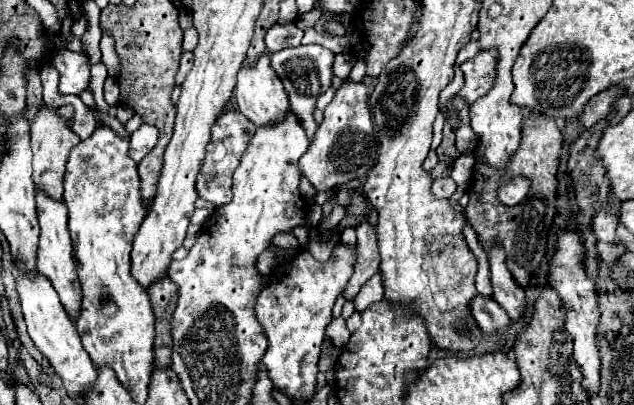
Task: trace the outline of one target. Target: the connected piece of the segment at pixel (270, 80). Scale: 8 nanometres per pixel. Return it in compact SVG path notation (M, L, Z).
M267 51L261 53L261 59L257 59L257 63L253 67L249 67L249 63L243 63L241 65L241 69L237 73L235 99L237 99L239 111L245 117L249 117L257 127L271 125L271 123L279 121L285 115L285 111L289 109L289 99L285 95L285 89L283 89L281 79L277 79L277 73L269 65L269 53Z

